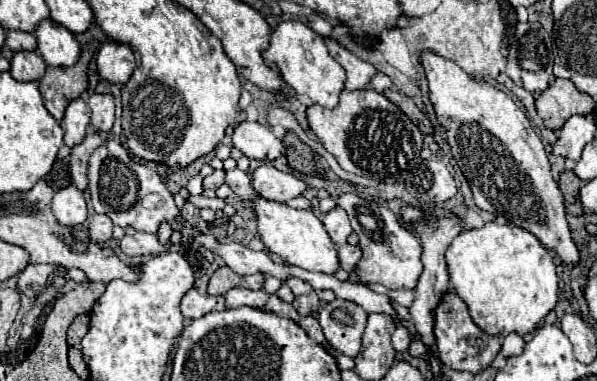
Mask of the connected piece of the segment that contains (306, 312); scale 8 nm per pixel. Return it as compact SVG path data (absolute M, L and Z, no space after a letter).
M312 290L310 294L306 296L296 296L296 300L292 302L292 306L298 310L298 314L304 318L304 316L310 316L310 314L316 314L318 308L320 308L320 300L318 300L318 294Z

